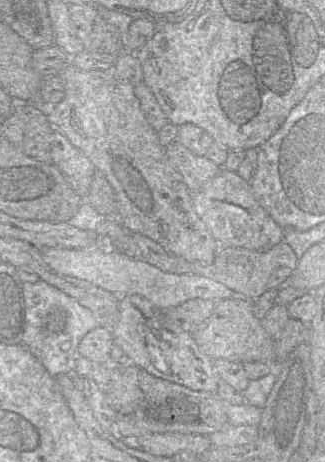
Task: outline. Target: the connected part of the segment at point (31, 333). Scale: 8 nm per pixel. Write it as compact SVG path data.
M42 280L24 282L23 295L25 330L21 344L53 377L59 374L74 374L76 362L80 358L80 341L89 331L99 326L93 313L76 299Z

